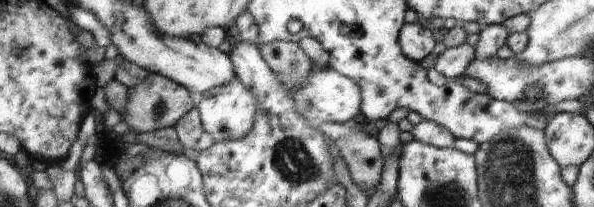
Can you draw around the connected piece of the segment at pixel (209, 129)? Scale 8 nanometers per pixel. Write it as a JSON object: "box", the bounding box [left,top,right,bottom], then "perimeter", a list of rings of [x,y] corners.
{"box":[196,78,260,143],"perimeter":[[[232,78],[226,84],[204,92],[196,106],[203,132],[210,134],[215,143],[224,142],[224,140],[240,140],[248,136],[254,128],[254,116],[256,116],[258,104],[260,104],[258,96],[250,88],[246,88],[238,78]]]}

